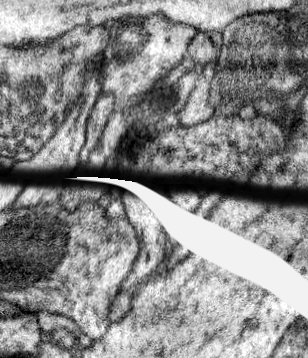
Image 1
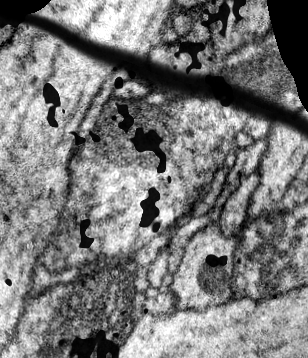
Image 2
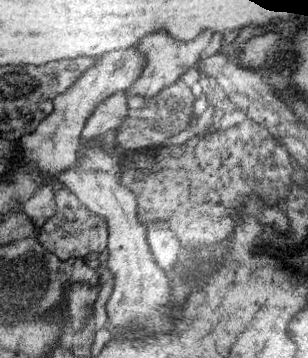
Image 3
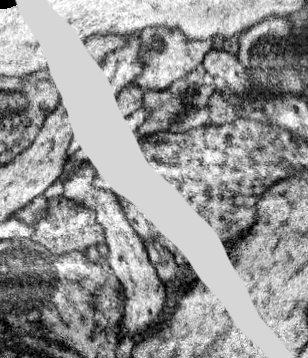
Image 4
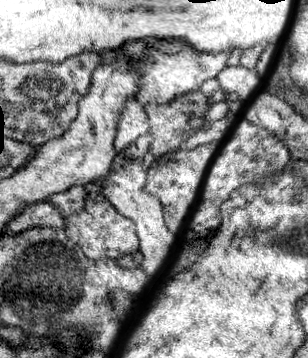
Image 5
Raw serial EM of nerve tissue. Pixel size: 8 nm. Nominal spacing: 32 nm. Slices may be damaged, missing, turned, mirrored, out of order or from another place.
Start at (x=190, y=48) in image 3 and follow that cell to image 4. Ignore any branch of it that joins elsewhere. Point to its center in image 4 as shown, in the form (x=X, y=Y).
(x=166, y=55)

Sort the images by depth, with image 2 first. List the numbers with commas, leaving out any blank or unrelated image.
2, 1, 4, 5, 3

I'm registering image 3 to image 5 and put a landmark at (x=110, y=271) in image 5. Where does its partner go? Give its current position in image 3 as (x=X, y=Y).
(x=76, y=268)

